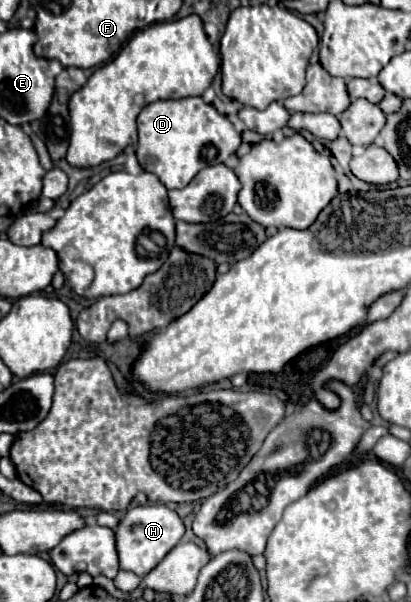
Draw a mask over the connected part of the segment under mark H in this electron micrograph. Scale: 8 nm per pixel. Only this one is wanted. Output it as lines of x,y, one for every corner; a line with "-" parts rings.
135,506
121,516
113,532
119,552
119,568
143,578
181,540
181,536
185,534
185,526
177,512
169,510
167,506

